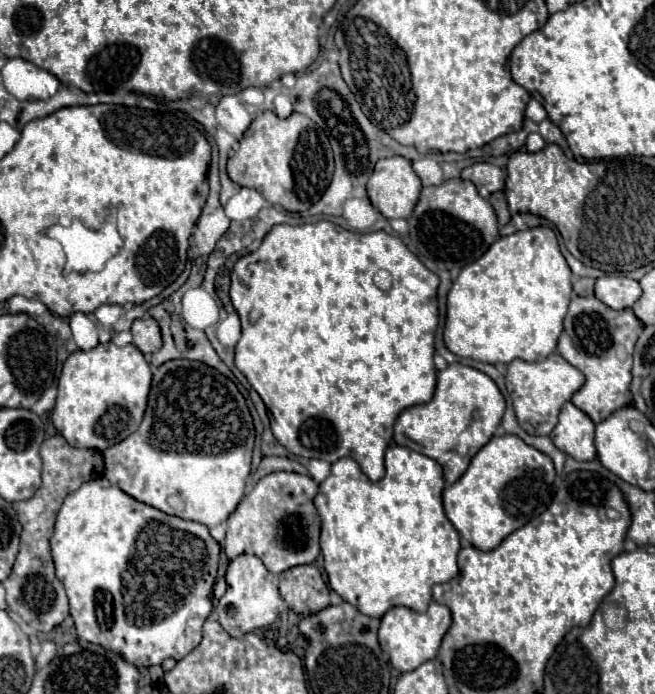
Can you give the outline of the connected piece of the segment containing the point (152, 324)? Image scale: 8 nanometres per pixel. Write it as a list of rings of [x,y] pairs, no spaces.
[[[153,317],[135,319],[131,333],[133,333],[133,345],[141,353],[155,353],[161,349],[161,333],[159,333],[159,325]]]

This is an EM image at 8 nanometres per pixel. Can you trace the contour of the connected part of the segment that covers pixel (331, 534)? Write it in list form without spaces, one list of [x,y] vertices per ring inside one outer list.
[[[391,445],[385,455],[385,477],[369,481],[351,457],[341,457],[331,465],[329,477],[319,483],[319,493],[313,503],[321,517],[321,553],[325,559],[325,571],[329,587],[369,617],[383,617],[395,605],[409,607],[417,613],[425,613],[431,597],[431,587],[447,583],[459,575],[457,551],[459,533],[451,521],[443,515],[441,491],[445,479],[443,469],[431,457],[411,451],[407,447]]]

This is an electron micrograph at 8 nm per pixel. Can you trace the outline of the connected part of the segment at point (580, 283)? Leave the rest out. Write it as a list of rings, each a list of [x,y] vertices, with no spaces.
[[[589,277],[573,279],[573,291],[581,297],[591,297],[593,295],[593,285],[595,285],[595,279],[589,279]]]

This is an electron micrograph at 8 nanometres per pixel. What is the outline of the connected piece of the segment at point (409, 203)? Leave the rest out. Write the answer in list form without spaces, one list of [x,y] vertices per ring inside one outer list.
[[[405,157],[379,159],[367,183],[367,195],[373,207],[387,219],[407,219],[421,193],[421,179]]]

